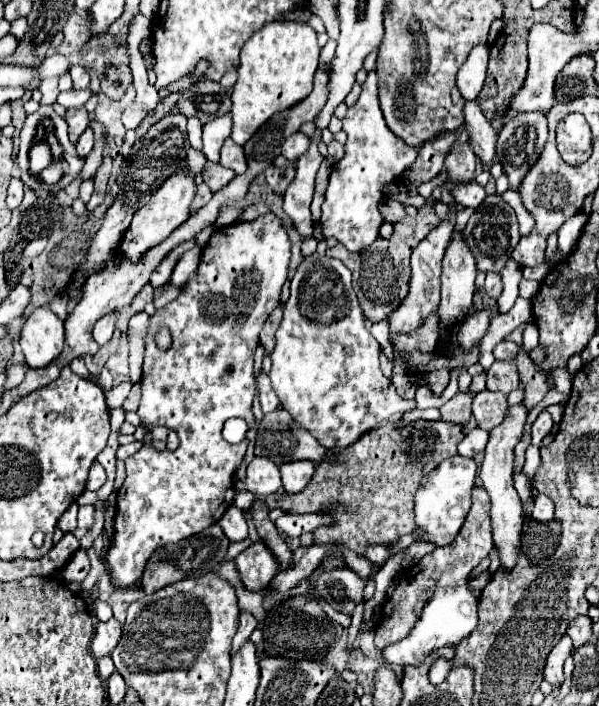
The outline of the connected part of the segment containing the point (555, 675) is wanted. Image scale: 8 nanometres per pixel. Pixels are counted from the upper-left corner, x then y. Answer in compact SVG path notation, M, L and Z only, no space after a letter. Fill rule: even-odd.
M565 635L549 653L547 657L547 663L545 663L545 681L549 685L561 685L565 681L563 677L563 663L565 659L571 655L573 651L573 643L569 643L569 637Z

